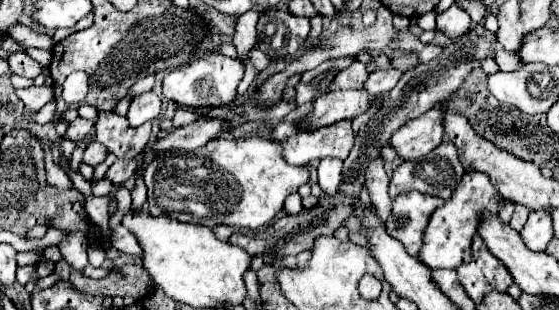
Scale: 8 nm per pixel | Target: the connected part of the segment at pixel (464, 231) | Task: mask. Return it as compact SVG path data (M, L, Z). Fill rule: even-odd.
M465 173L457 185L457 191L453 191L451 199L431 215L423 235L423 245L419 249L419 259L433 269L457 269L459 265L467 263L471 259L469 245L473 235L477 233L479 213L483 209L499 211L499 193L495 191L495 187L491 187L491 181L485 179L483 173Z

